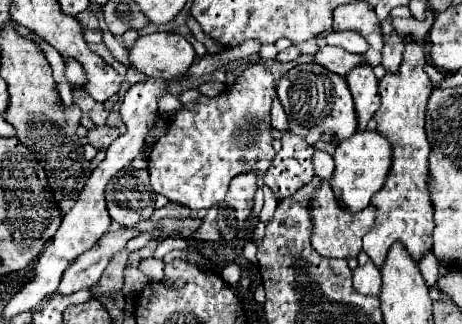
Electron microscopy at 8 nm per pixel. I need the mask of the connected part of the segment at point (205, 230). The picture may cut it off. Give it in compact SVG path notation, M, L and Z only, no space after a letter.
M208 208L202 220L202 226L196 230L196 240L204 240L204 242L216 242L220 240L220 234L216 232L216 214L218 208Z

